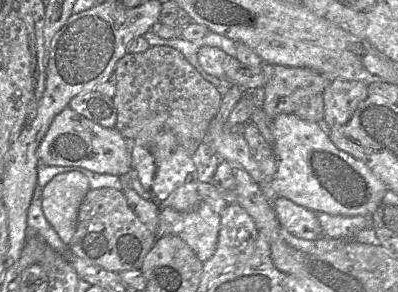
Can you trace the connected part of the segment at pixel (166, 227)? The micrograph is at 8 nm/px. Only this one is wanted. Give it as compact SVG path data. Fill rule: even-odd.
M205 202L189 212L166 207L159 213L158 236L179 237L202 263L213 256L219 229L220 215Z

